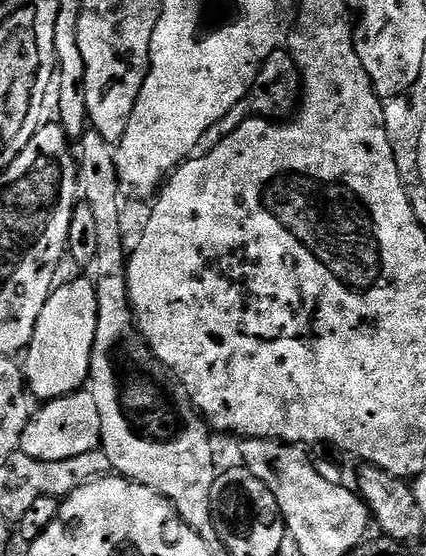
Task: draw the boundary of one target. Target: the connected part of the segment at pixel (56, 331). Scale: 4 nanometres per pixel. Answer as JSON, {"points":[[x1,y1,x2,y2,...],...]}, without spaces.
{"points":[[78,277,55,288,48,303,44,303,44,311,40,311,36,331,25,350,26,384,39,402,55,401,69,393,77,393,87,384,98,322,98,290,95,282,87,277]]}

